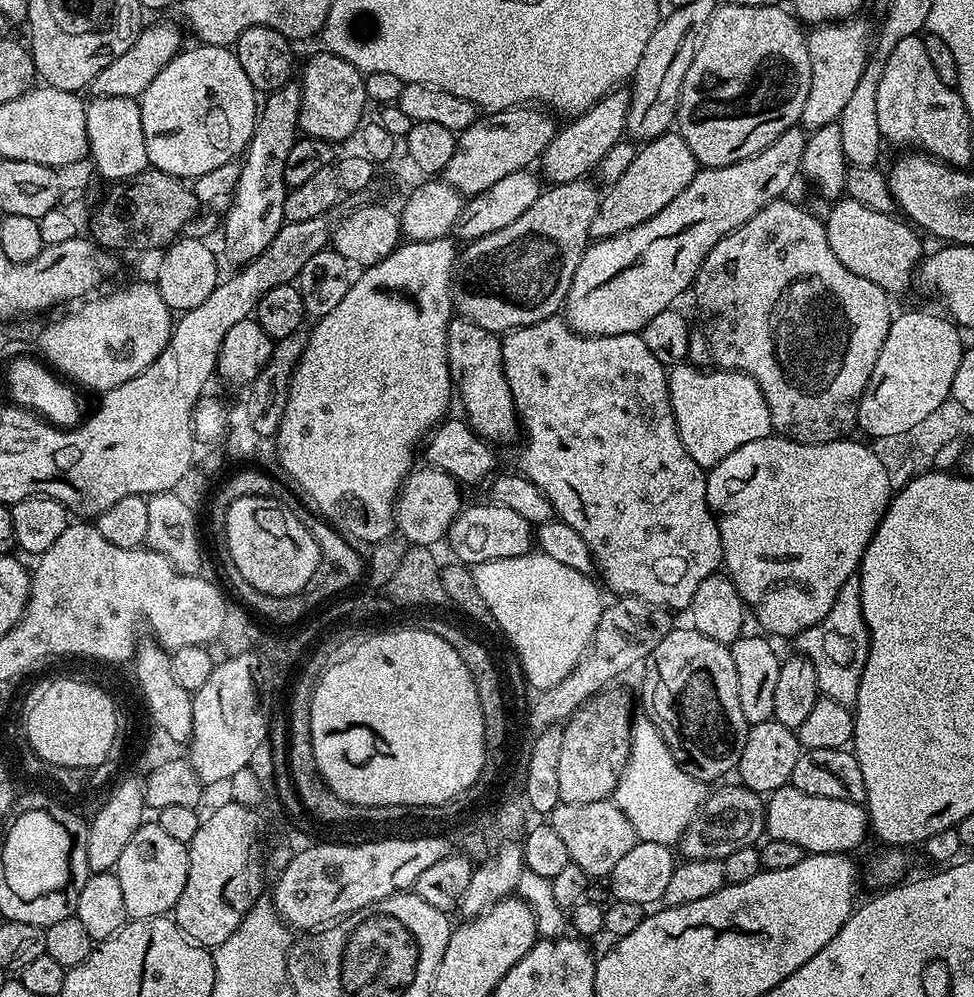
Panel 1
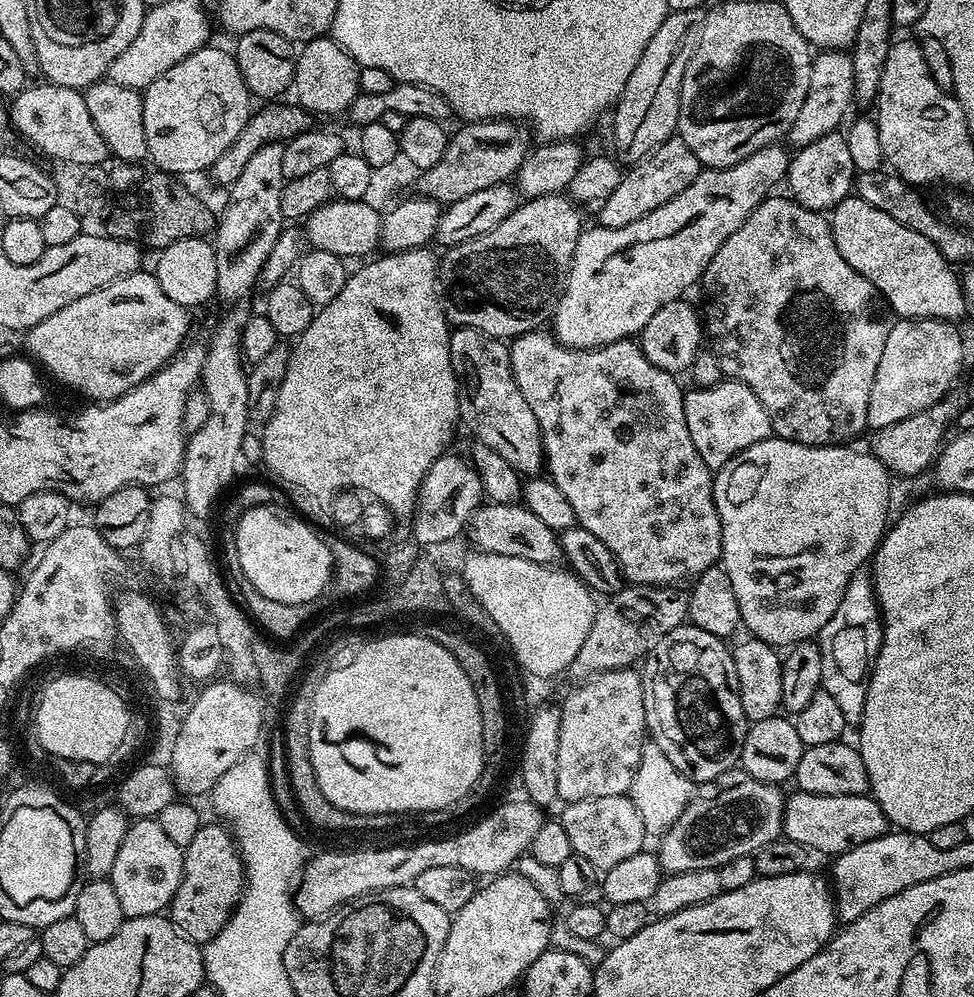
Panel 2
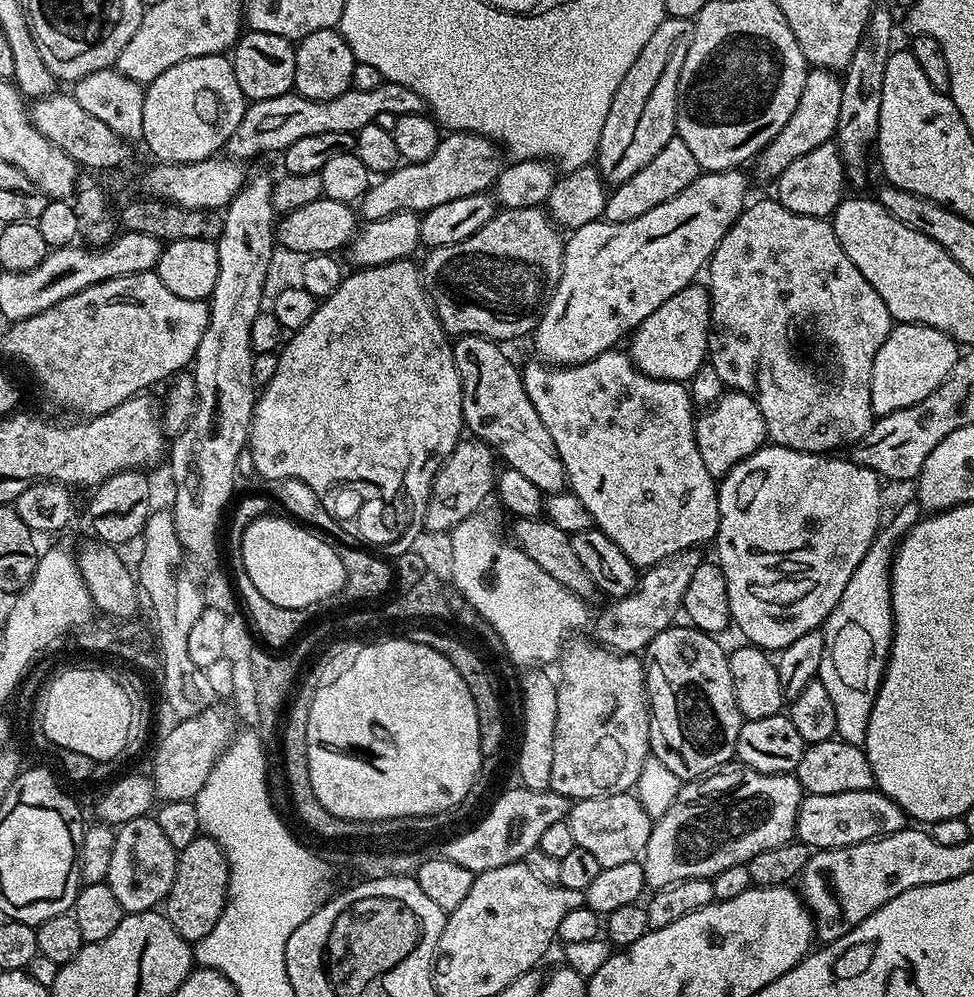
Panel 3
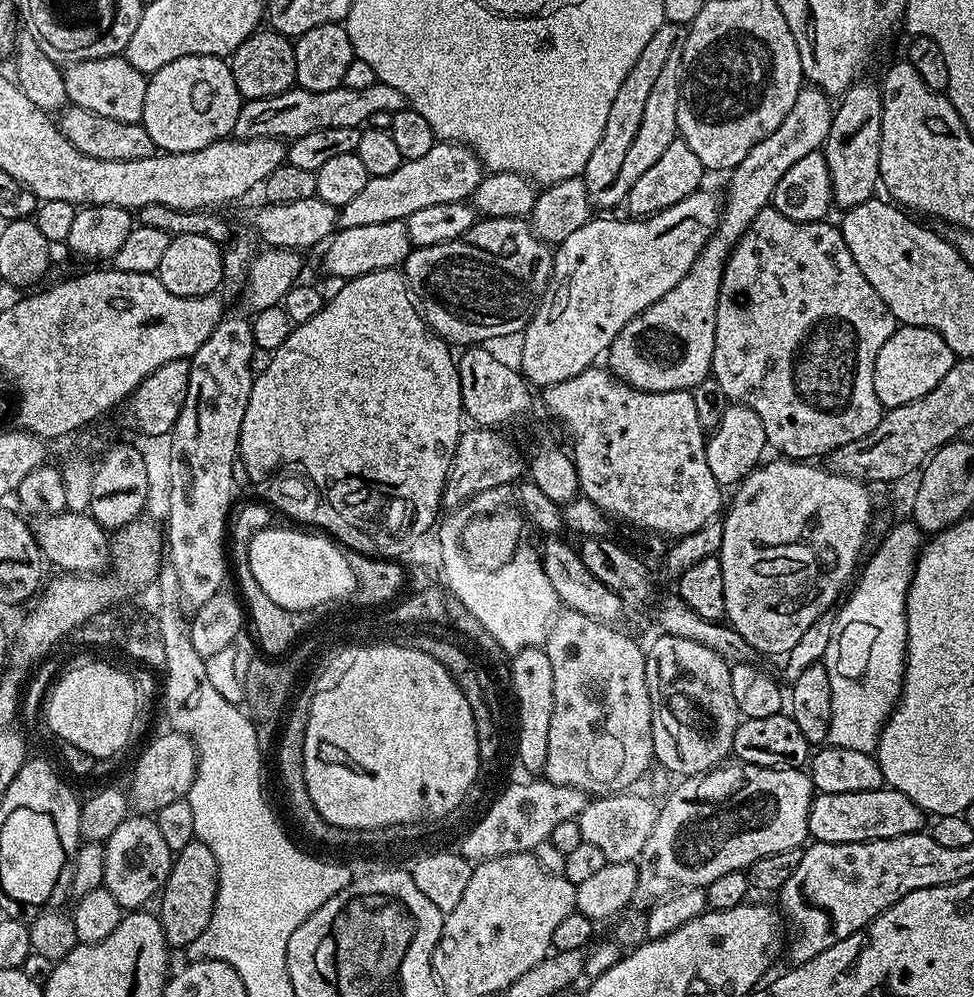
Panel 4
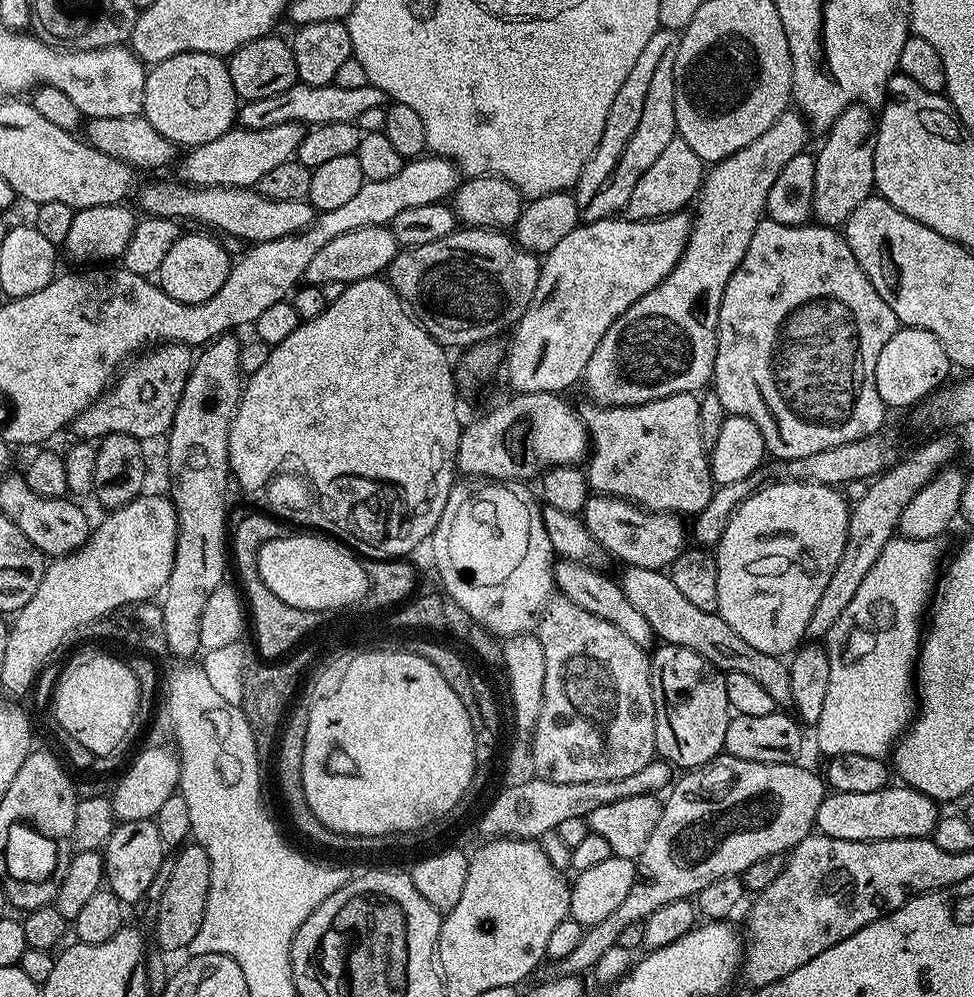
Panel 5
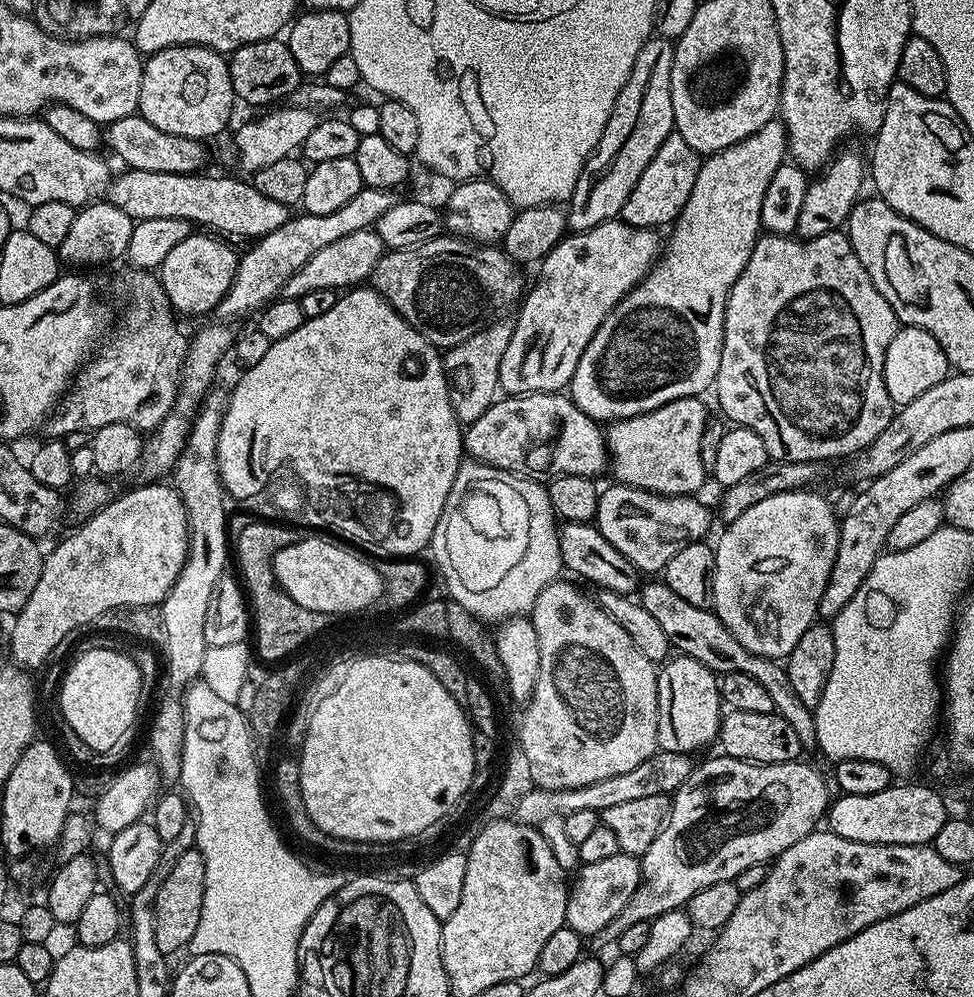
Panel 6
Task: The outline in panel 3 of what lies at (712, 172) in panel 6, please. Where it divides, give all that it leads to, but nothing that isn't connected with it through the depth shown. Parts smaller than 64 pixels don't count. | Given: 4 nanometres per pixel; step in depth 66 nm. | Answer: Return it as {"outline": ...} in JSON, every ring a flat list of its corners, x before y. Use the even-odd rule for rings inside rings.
{"outline":[[812,68,806,78,806,86,802,86,802,98,790,114,790,122,782,126,782,130,755,157,756,172,768,182,775,181,777,176,794,162,794,158,802,158,810,150,829,143,835,137,838,126,838,113,842,110,842,80,835,71,827,68],[689,286,683,288,674,298,662,302,650,318,646,318,631,333,632,345,626,348,632,363,639,372,659,380,679,380,687,382,698,371,708,355,708,337,712,327,707,287]]}

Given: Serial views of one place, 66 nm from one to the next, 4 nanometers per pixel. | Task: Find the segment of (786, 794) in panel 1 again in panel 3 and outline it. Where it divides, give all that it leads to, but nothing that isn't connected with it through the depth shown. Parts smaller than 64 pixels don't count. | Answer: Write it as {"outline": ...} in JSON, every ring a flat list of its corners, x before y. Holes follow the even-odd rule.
{"outline":[[850,790,846,794,814,794,805,795,800,802,796,819,795,839,807,844,809,849,845,848,851,844,861,844,867,840,879,840,881,836,889,836,909,827,909,817,898,807,889,796,883,796,878,790]]}

